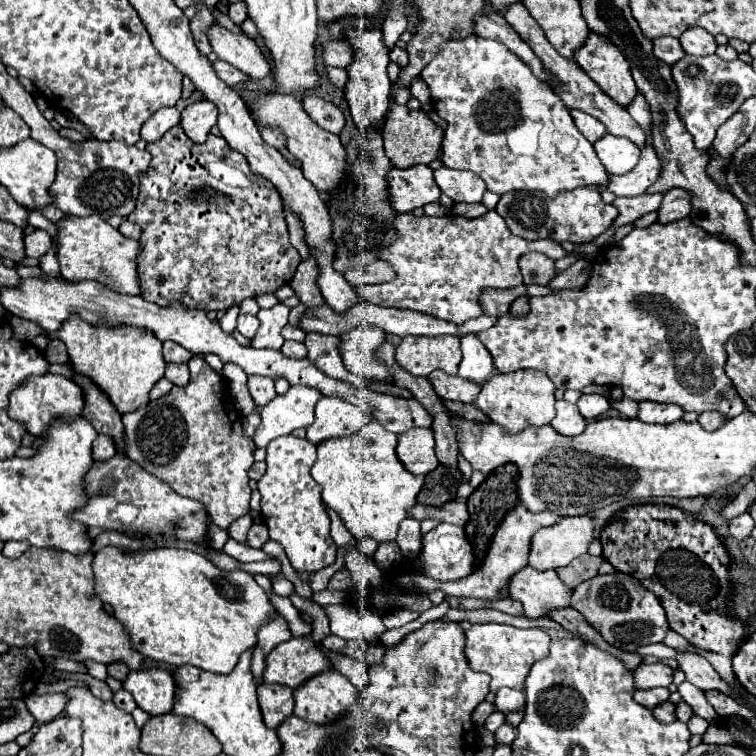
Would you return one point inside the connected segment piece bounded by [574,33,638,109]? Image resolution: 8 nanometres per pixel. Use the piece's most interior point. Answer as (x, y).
(598, 57)

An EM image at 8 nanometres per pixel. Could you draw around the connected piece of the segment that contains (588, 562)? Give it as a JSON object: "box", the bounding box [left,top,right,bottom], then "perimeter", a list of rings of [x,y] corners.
{"box":[556,553,604,589],"perimeter":[[[586,553],[586,555],[580,555],[578,559],[574,559],[574,563],[566,565],[566,567],[560,567],[556,573],[562,579],[562,583],[566,583],[568,587],[574,589],[582,581],[586,581],[590,577],[596,577],[602,561],[604,561],[602,557],[592,557],[592,555]]]}

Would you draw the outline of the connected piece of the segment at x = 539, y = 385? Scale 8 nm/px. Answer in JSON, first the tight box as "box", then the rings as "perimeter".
{"box":[474,369,554,431],"perimeter":[[[524,369],[524,371],[514,371],[514,373],[500,373],[490,377],[484,385],[482,391],[478,393],[474,405],[494,423],[498,423],[502,429],[506,431],[522,431],[530,425],[548,425],[554,415],[554,383],[550,381],[550,377],[542,371],[534,371],[534,369]]]}

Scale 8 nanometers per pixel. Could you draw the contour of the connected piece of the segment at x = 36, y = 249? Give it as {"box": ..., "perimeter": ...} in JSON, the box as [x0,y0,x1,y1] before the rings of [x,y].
{"box":[24,229,52,257],"perimeter":[[[32,229],[30,233],[24,235],[24,249],[26,249],[26,255],[28,257],[42,257],[48,249],[50,249],[52,241],[50,241],[50,235],[42,229]]]}

